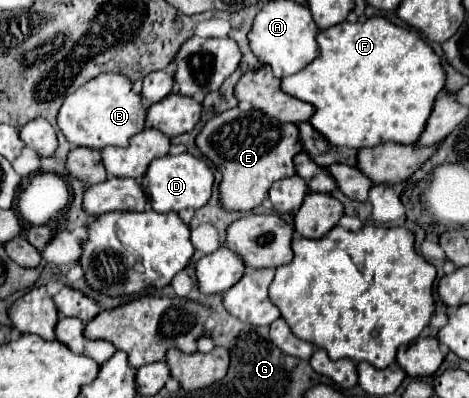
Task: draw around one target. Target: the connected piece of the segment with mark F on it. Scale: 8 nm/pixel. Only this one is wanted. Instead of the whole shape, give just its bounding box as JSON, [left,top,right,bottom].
[282,16,446,148]

